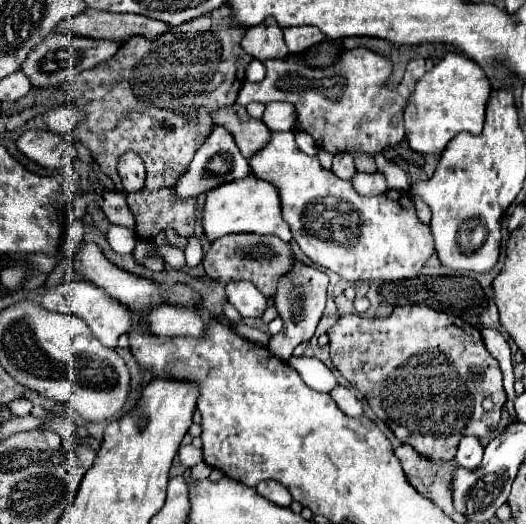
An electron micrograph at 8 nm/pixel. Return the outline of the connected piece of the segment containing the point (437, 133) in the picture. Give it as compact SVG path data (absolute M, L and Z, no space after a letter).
M447 53L431 71L421 77L421 81L417 81L405 105L405 129L411 149L425 155L439 155L457 133L481 133L489 95L491 85L483 69L461 53Z

